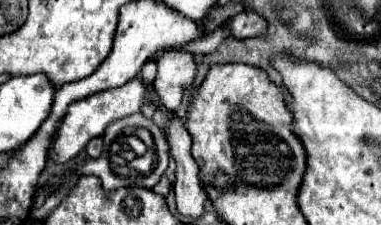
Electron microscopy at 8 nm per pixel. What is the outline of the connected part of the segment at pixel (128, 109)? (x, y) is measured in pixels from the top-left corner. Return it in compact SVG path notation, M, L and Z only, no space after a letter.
M140 75L128 83L124 83L122 87L116 87L116 89L108 89L108 91L100 91L100 93L94 93L90 95L88 99L80 99L80 101L74 101L68 111L66 111L66 117L62 121L62 127L58 131L58 137L56 137L56 143L54 143L54 159L58 163L64 163L68 159L72 159L74 155L78 155L90 139L94 137L102 137L106 127L112 125L114 121L118 119L124 119L128 115L134 115L134 113L142 113L142 105L144 103L152 103L156 109L164 109L162 107L162 101L154 89L154 83L146 83Z

